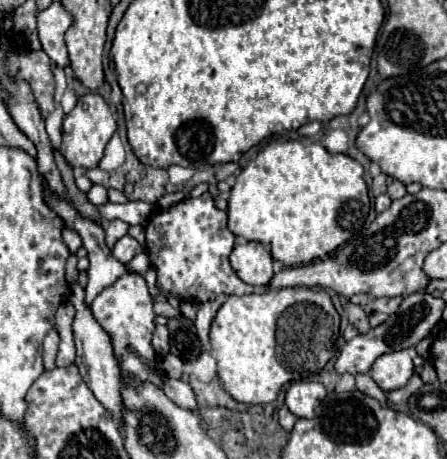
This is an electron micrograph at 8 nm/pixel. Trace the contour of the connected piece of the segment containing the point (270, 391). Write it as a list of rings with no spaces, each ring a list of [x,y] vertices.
[[[276,288],[262,294],[230,296],[216,318],[212,320],[210,344],[212,356],[218,362],[218,378],[230,396],[244,404],[266,404],[274,402],[280,388],[294,380],[314,378],[326,362],[336,354],[340,316],[332,306],[332,300],[326,290],[312,288]]]

